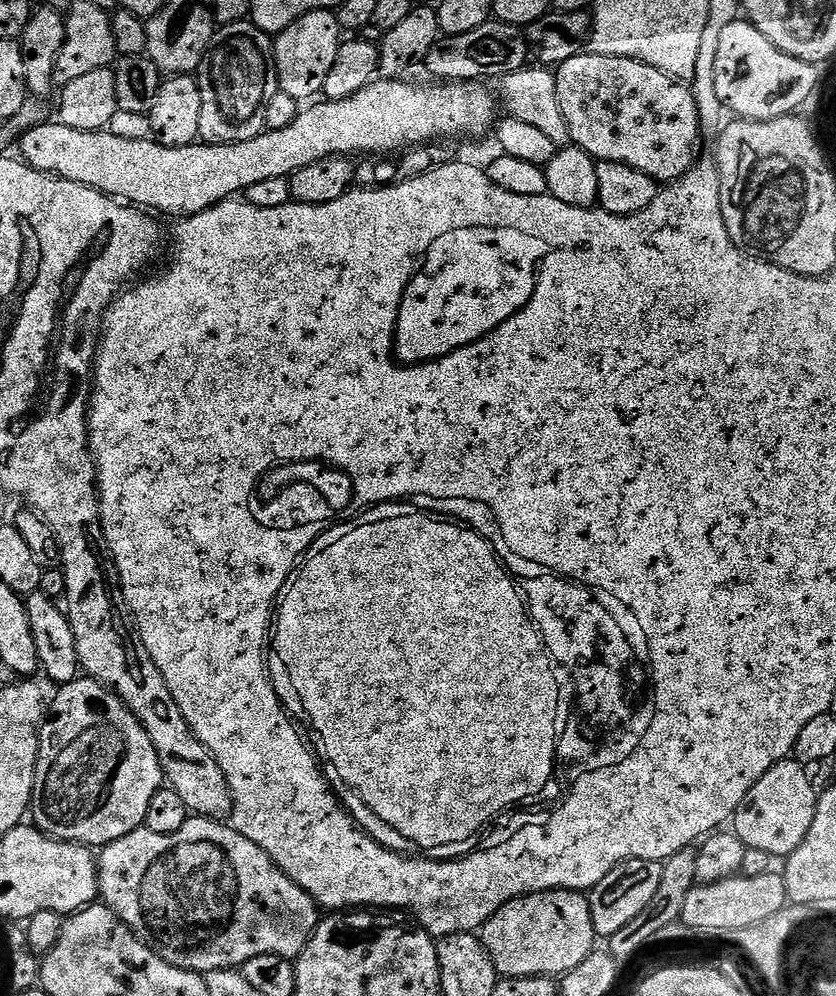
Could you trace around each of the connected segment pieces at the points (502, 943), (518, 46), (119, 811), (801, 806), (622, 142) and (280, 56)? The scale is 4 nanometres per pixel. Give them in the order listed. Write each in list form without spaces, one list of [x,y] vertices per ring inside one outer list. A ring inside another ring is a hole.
[[[563,890],[539,892],[506,902],[484,923],[478,935],[501,977],[562,978],[574,966],[582,966],[598,943],[587,895]]]
[[[493,18],[478,26],[478,30],[441,39],[424,57],[422,64],[428,67],[432,75],[429,77],[440,82],[484,82],[487,76],[499,78],[529,67],[530,45],[527,35],[517,25],[503,24]]]
[[[78,678],[69,684],[61,684],[55,689],[56,697],[51,697],[50,711],[46,719],[40,725],[40,749],[38,750],[38,762],[36,763],[36,777],[34,778],[34,790],[32,791],[32,806],[30,820],[35,827],[53,836],[56,840],[69,840],[71,844],[83,844],[85,846],[103,846],[114,842],[118,838],[126,838],[134,830],[144,827],[146,810],[150,810],[150,802],[158,790],[165,787],[166,781],[162,762],[158,758],[158,750],[154,750],[154,742],[150,742],[150,734],[138,722],[138,718],[127,708],[120,697],[110,688],[105,688],[97,680],[91,678]]]
[[[789,758],[778,762],[770,770],[766,770],[766,774],[762,774],[762,778],[758,778],[758,782],[752,787],[752,792],[746,794],[746,798],[742,798],[734,817],[736,836],[742,838],[742,842],[747,848],[766,850],[766,854],[770,854],[774,858],[787,858],[791,852],[798,850],[798,846],[802,846],[806,834],[810,834],[811,824],[814,823],[814,810],[818,795],[818,788],[812,785],[808,772],[809,769],[799,760]]]
[[[589,51],[559,64],[554,75],[558,102],[562,106],[566,126],[570,126],[572,144],[589,152],[593,160],[625,164],[657,182],[680,180],[694,167],[698,159],[696,143],[702,140],[702,129],[698,106],[687,83],[673,80],[662,70],[640,60],[599,56]]]
[[[327,8],[302,14],[293,24],[286,26],[286,30],[278,33],[274,40],[274,63],[280,91],[290,94],[290,98],[297,102],[315,101],[323,93],[341,43],[342,29],[338,18],[335,11]]]

